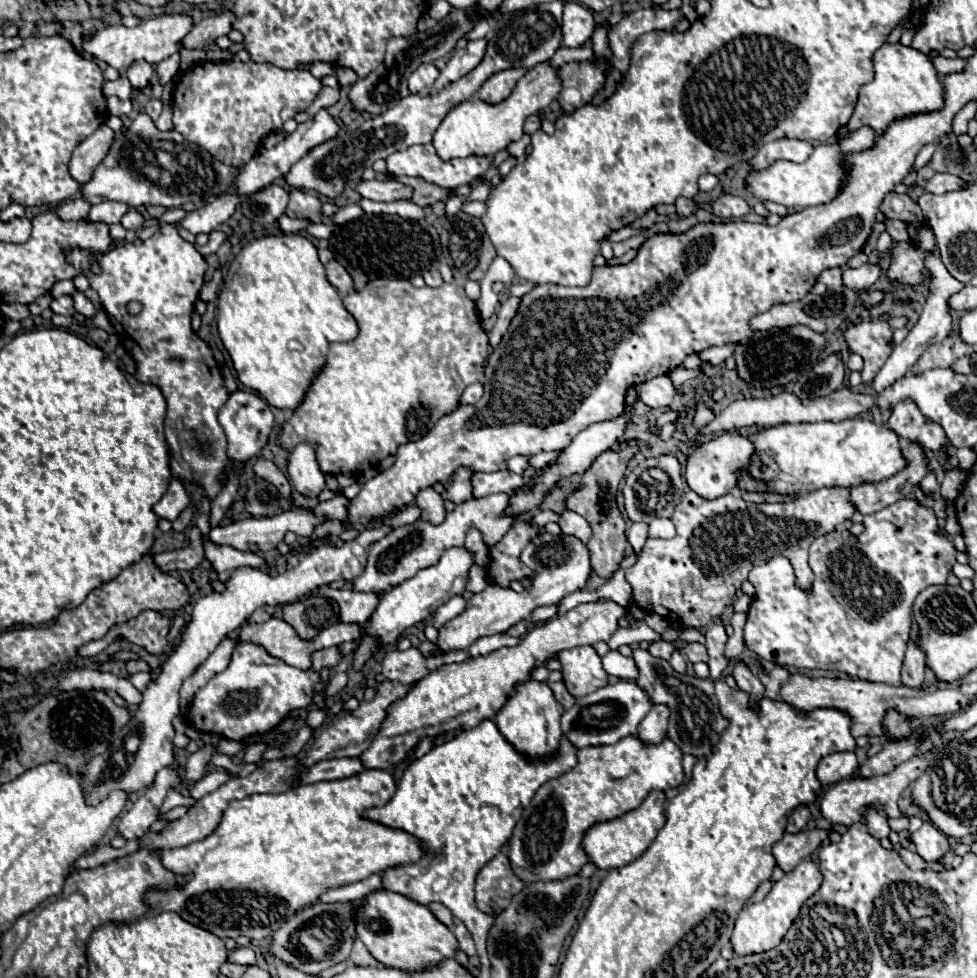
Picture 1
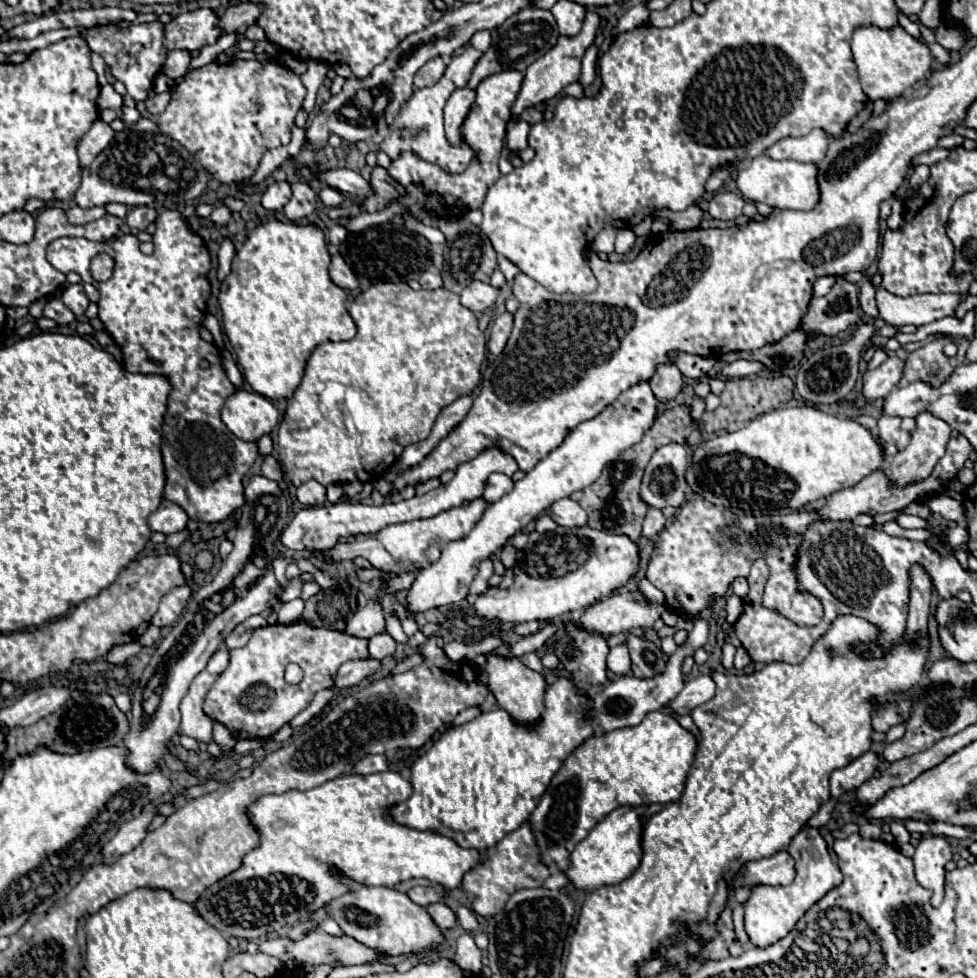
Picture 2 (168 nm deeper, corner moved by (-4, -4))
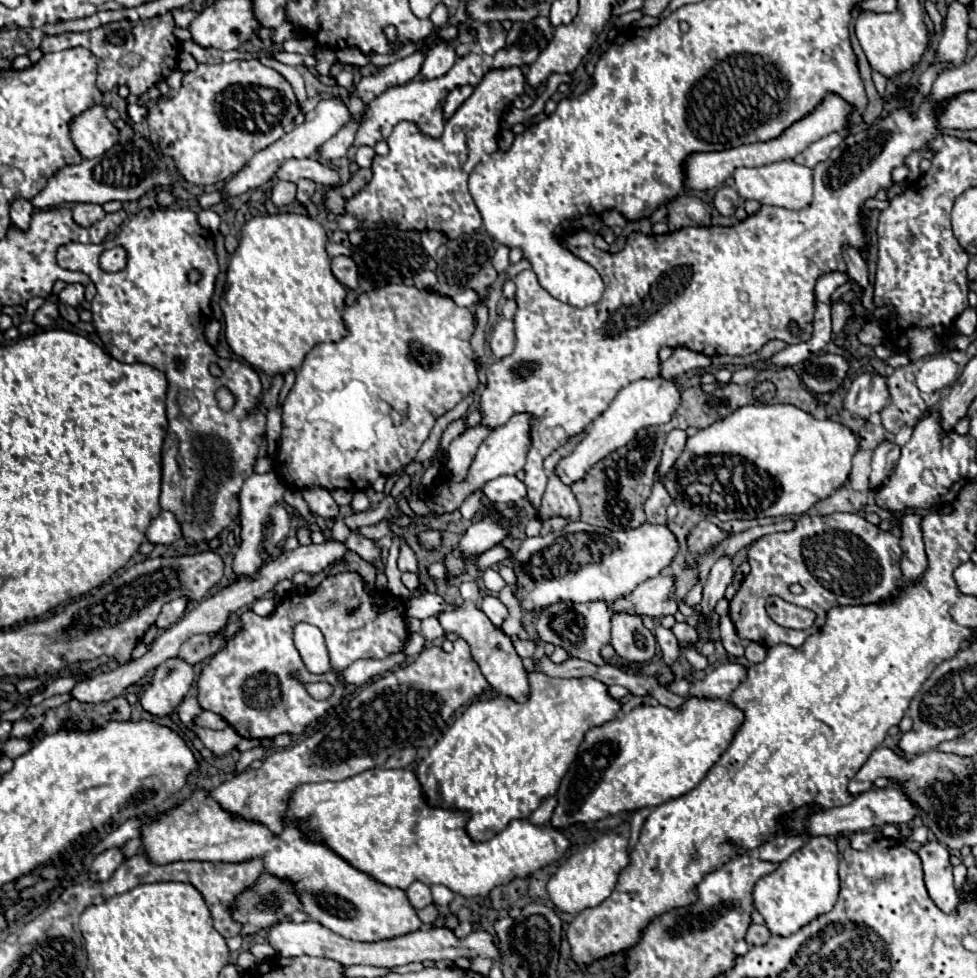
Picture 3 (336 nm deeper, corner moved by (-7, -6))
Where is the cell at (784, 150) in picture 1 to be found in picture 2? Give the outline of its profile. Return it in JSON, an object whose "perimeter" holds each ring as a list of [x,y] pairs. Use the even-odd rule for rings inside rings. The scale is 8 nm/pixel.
{"perimeter":[[[821,128],[811,130],[807,136],[801,138],[783,138],[777,144],[773,144],[767,154],[775,160],[795,160],[795,162],[821,162],[827,152],[829,138]]]}

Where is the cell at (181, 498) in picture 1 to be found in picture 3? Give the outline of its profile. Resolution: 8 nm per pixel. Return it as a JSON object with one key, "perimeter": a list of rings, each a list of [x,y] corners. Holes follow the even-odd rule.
{"perimeter":[[[162,510],[158,518],[152,520],[152,524],[146,530],[146,538],[152,544],[172,544],[174,540],[182,538],[182,528],[176,520],[176,516],[168,510]]]}

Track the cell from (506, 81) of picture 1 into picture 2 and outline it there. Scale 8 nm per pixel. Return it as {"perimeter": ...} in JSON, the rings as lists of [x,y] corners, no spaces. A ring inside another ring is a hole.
{"perimeter":[[[517,70],[509,72],[497,72],[493,76],[487,76],[477,86],[477,98],[473,106],[469,108],[469,116],[465,118],[465,124],[461,126],[463,142],[475,152],[473,164],[461,174],[451,174],[439,168],[437,164],[429,164],[427,160],[421,160],[415,152],[401,152],[395,160],[391,160],[391,166],[387,168],[389,176],[395,178],[401,186],[407,184],[421,184],[427,194],[435,194],[441,200],[443,216],[461,216],[467,210],[481,208],[485,200],[487,188],[501,176],[497,160],[503,146],[503,136],[507,130],[507,122],[511,120],[511,106],[519,94],[523,82],[523,74]]]}

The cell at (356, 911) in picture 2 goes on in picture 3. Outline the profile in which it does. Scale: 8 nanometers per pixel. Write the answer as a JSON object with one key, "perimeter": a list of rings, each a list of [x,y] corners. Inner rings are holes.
{"perimeter":[[[204,790],[192,792],[188,800],[164,812],[160,820],[144,826],[142,836],[144,852],[148,852],[150,860],[156,864],[178,860],[242,862],[256,856],[264,858],[264,868],[270,874],[294,882],[304,902],[302,910],[312,920],[350,940],[380,942],[416,932],[424,926],[404,890],[372,882],[372,878],[348,866],[348,862],[332,854],[326,846],[306,842],[294,824],[286,824],[280,836],[272,836],[270,830],[256,826],[256,822],[240,822],[240,818],[232,818],[232,814],[220,810]]]}

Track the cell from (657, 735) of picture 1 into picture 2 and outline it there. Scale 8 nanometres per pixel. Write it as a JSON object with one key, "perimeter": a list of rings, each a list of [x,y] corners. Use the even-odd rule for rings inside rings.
{"perimeter":[[[697,676],[685,682],[685,688],[679,692],[675,700],[669,702],[673,712],[677,714],[687,714],[689,710],[705,704],[715,696],[715,682],[711,676]]]}

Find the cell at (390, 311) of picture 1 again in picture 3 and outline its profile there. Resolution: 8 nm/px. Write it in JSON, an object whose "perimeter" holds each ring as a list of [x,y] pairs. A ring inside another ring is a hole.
{"perimeter":[[[391,283],[388,286],[376,288],[372,292],[360,294],[358,300],[344,310],[344,322],[346,322],[346,328],[348,328],[348,336],[342,338],[340,342],[334,342],[334,344],[316,344],[306,354],[302,368],[296,372],[296,384],[294,384],[294,388],[290,390],[288,398],[282,404],[282,440],[280,440],[274,470],[284,482],[288,482],[288,484],[292,484],[292,486],[296,486],[300,490],[304,490],[308,486],[322,486],[326,490],[342,488],[342,490],[348,490],[348,492],[358,492],[358,490],[366,490],[380,476],[394,474],[396,470],[400,470],[402,466],[406,466],[408,462],[414,460],[414,458],[408,458],[408,456],[418,454],[418,452],[410,452],[408,444],[420,440],[420,446],[422,446],[422,440],[426,440],[426,434],[428,434],[426,426],[424,426],[424,430],[416,428],[414,436],[410,436],[410,432],[406,432],[406,428],[404,430],[398,428],[400,424],[404,424],[408,420],[408,406],[416,400],[418,404],[424,404],[424,412],[430,412],[434,418],[440,418],[442,414],[452,410],[458,402],[462,402],[470,392],[474,392],[478,388],[478,384],[480,384],[478,374],[476,374],[474,352],[470,348],[470,338],[474,334],[474,316],[472,316],[472,312],[468,308],[456,306],[456,302],[452,298],[448,298],[448,296],[440,296],[440,294],[428,292],[428,290],[418,290],[414,286],[408,288],[403,283]]]}

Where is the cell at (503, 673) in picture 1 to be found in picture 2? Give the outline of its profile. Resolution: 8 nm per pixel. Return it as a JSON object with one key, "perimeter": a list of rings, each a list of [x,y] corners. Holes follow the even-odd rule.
{"perimeter":[[[639,590],[621,592],[589,606],[581,616],[579,624],[587,630],[609,636],[633,628],[653,628],[661,612],[663,606],[649,602]]]}

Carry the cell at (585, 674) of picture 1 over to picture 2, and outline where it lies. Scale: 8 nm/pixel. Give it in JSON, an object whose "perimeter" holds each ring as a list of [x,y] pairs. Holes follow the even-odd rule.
{"perimeter":[[[567,620],[555,634],[553,652],[561,664],[573,672],[575,682],[587,680],[593,686],[607,682],[605,658],[609,654],[609,646],[605,636]]]}

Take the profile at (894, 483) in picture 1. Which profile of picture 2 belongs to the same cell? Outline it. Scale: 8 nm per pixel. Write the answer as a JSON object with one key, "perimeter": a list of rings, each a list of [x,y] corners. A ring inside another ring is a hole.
{"perimeter":[[[921,412],[921,414],[917,414],[915,420],[917,420],[917,430],[913,432],[909,446],[903,452],[895,454],[889,460],[889,464],[885,464],[887,476],[891,480],[895,480],[897,484],[901,484],[901,486],[917,482],[917,480],[925,480],[931,474],[931,470],[937,464],[937,460],[945,454],[945,446],[947,446],[949,438],[951,438],[949,424],[945,424],[941,418],[933,416],[931,412]]]}

